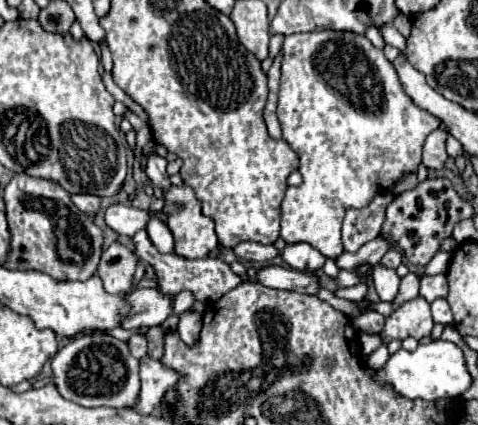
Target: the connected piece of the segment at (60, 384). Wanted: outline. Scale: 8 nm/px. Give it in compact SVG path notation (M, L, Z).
M112 335L70 341L52 359L52 371L58 393L82 407L134 407L138 399L138 359L130 355L126 343Z

